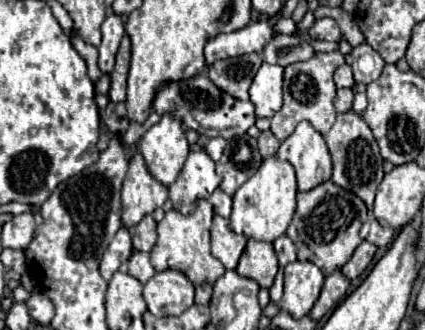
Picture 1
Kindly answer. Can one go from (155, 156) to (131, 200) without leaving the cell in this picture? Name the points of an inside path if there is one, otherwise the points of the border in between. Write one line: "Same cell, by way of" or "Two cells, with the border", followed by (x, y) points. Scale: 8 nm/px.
Two cells, with the border (135, 150), (143, 154), (146, 166), (152, 173), (152, 176), (169, 187)

